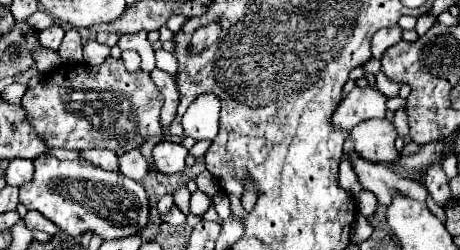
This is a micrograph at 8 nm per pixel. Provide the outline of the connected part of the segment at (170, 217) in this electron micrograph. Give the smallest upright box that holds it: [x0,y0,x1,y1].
[160,206,186,224]

